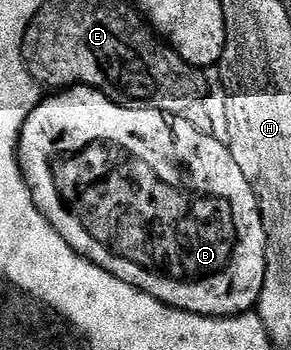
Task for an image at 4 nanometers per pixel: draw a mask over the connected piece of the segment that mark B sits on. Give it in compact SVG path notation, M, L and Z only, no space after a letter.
M70 87L49 95L52 95L49 99L48 96L41 98L24 122L20 131L18 158L37 209L64 238L66 245L70 245L91 263L97 263L102 270L126 281L137 291L145 291L168 306L179 307L181 311L188 311L192 315L231 317L251 312L259 304L266 277L268 234L260 216L260 202L256 200L250 181L246 181L246 173L238 169L238 161L234 161L227 142L220 140L219 143L215 134L199 132L183 115L169 115L166 111L155 111L149 107L116 103L93 87Z

